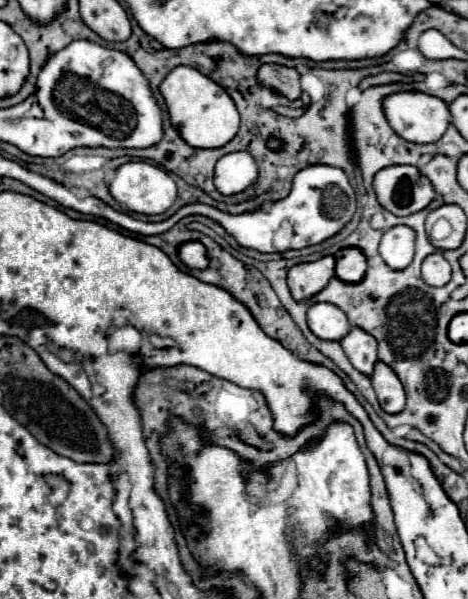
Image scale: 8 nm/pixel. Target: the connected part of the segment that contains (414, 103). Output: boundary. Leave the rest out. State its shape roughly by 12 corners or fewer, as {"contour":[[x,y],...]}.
{"contour":[[419,90],[383,98],[393,132],[417,144],[437,142],[449,106]]}

